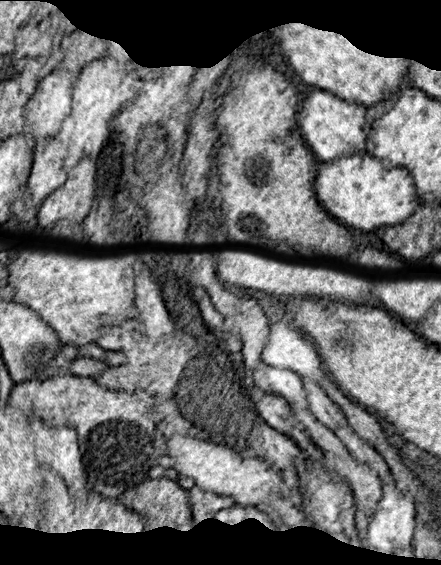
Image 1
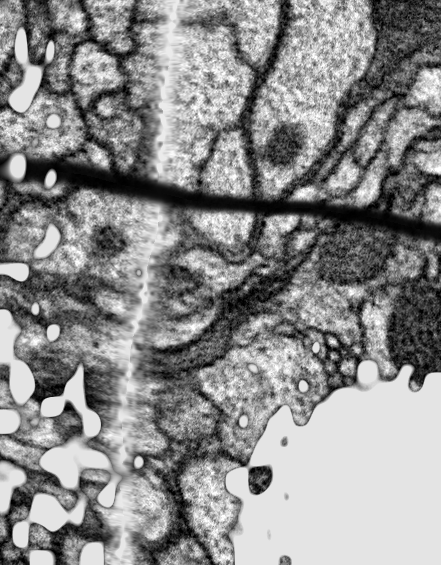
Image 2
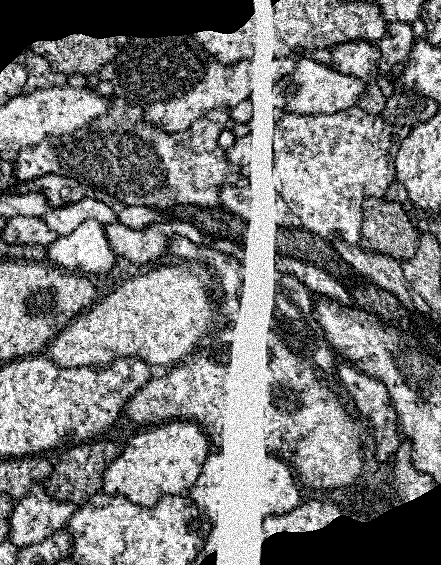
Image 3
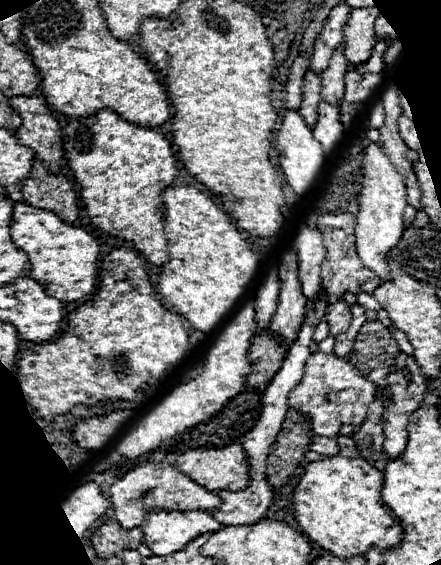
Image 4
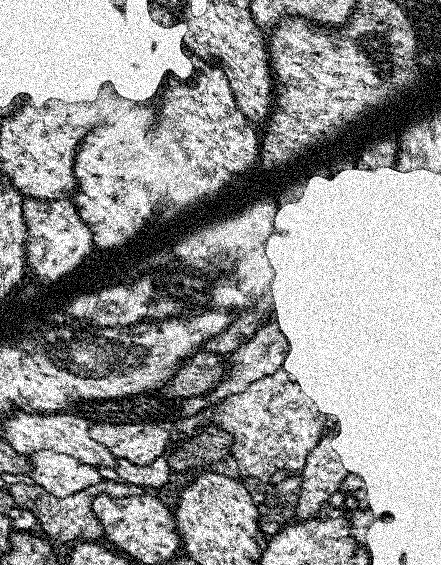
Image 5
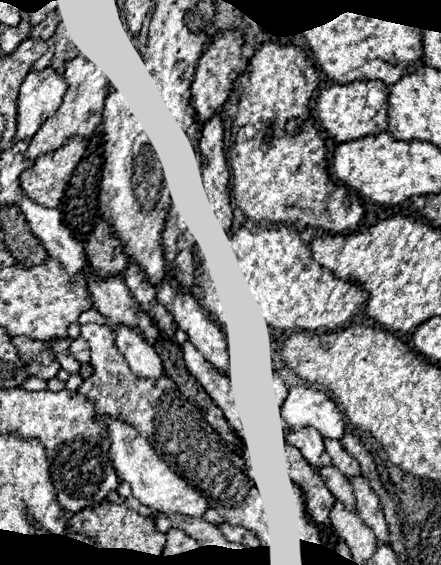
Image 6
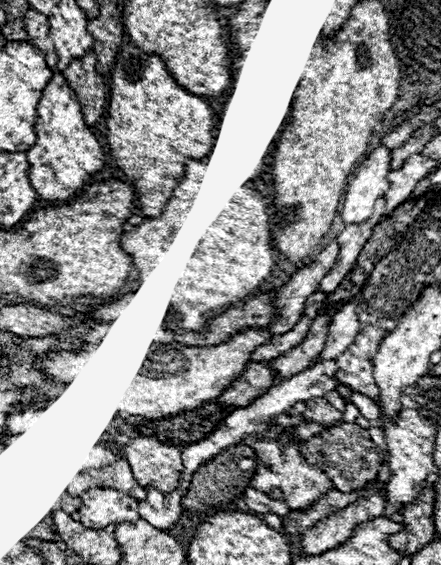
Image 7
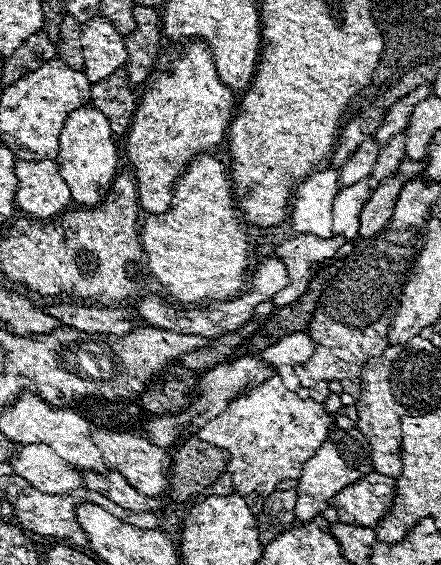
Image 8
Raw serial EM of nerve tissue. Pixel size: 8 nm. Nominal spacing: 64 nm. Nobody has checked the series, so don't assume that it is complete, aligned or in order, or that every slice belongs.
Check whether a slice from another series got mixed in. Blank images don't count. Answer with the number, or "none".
none

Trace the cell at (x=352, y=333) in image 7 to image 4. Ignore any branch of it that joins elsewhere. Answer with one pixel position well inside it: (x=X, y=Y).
(x=308, y=246)

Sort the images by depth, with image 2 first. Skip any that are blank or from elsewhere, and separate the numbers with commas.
2, 3, 1, 8, 5, 6, 4, 7

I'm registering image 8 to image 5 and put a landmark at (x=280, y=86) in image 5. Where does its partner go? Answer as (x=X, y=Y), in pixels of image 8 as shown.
(x=264, y=52)

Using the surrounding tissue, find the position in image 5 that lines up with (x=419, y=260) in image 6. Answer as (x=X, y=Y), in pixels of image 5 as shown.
(x=191, y=131)

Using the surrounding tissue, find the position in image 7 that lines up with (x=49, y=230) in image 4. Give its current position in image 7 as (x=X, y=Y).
(x=70, y=115)

